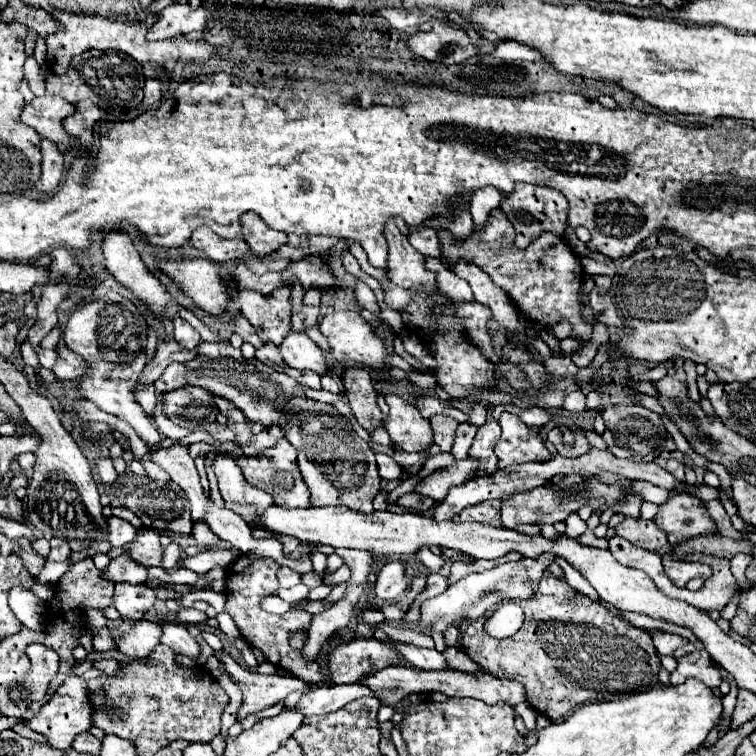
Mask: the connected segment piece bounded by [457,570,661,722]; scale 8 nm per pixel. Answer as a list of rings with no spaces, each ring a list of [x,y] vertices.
[[[549,570],[543,572],[539,590],[531,600],[523,604],[523,610],[525,610],[525,621],[513,638],[495,640],[489,636],[484,627],[487,619],[483,617],[471,622],[472,632],[469,622],[457,626],[461,632],[459,644],[463,648],[463,654],[471,658],[475,664],[479,664],[483,672],[497,678],[509,678],[521,682],[525,686],[525,696],[529,696],[529,704],[543,716],[551,718],[553,722],[563,720],[577,706],[585,702],[621,698],[637,694],[641,690],[649,690],[659,684],[655,680],[661,662],[657,658],[657,650],[647,630],[627,624],[627,620],[613,616],[601,604],[589,600],[583,594],[579,598],[579,594],[565,580],[557,580]]]

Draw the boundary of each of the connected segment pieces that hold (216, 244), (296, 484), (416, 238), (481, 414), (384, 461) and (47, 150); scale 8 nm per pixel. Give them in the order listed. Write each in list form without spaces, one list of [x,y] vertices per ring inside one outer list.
[[[199,226],[193,236],[191,236],[191,244],[201,250],[209,260],[213,262],[229,262],[229,260],[237,260],[241,256],[245,256],[249,252],[249,246],[245,244],[243,238],[235,238],[235,240],[225,240],[221,236],[217,236],[215,232],[211,232],[211,228],[207,226]]]
[[[283,438],[275,446],[267,448],[259,458],[245,458],[245,456],[237,458],[237,466],[241,468],[241,472],[243,472],[245,480],[249,480],[249,484],[271,494],[277,504],[309,504],[309,488],[303,482],[295,454],[297,454],[297,450],[293,448],[293,444],[287,438]]]
[[[419,228],[419,232],[409,234],[409,242],[423,254],[431,258],[441,258],[439,250],[439,238],[433,228]]]
[[[457,402],[455,404],[459,410],[469,414],[469,422],[475,426],[483,426],[487,420],[487,408],[483,404],[473,404],[473,402]]]
[[[377,454],[377,466],[379,466],[379,476],[383,480],[397,480],[401,476],[401,472],[403,472],[399,468],[399,464],[387,454]]]
[[[41,140],[41,154],[43,154],[43,174],[41,174],[41,184],[43,184],[43,194],[51,194],[63,176],[63,154],[61,150],[49,142]]]

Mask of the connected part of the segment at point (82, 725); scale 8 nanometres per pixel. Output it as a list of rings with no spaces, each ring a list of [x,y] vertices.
[[[79,676],[67,678],[57,692],[51,696],[51,700],[47,704],[41,706],[41,710],[27,722],[27,726],[33,732],[39,732],[45,736],[45,740],[59,750],[67,750],[71,746],[71,742],[75,740],[77,734],[85,732],[91,728],[91,704],[89,704],[89,694],[87,694],[87,682]]]

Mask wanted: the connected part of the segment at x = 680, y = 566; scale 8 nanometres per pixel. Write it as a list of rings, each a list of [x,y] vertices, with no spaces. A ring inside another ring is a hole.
[[[663,562],[665,566],[665,574],[669,576],[669,580],[675,586],[685,586],[691,578],[695,576],[703,576],[709,578],[711,576],[711,568],[705,564],[693,564],[693,562]]]

